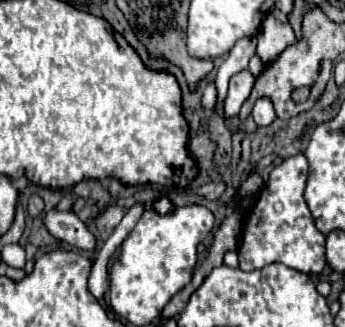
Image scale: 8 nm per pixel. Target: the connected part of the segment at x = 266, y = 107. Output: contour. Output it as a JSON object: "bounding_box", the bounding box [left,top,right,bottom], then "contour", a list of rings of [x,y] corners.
{"bounding_box":[252,98,276,126],"contour":[[[260,98],[256,104],[254,104],[254,110],[252,110],[252,118],[258,126],[268,126],[276,114],[274,114],[274,108],[272,108],[272,102],[268,98]]]}

